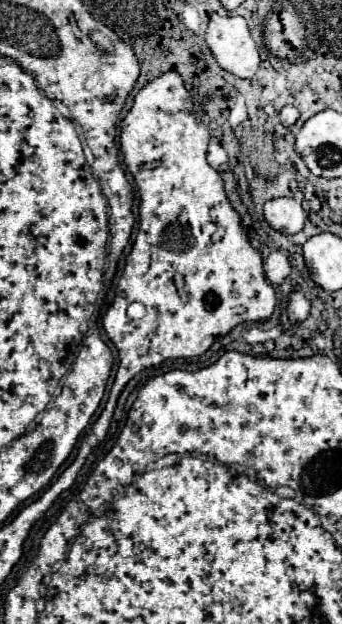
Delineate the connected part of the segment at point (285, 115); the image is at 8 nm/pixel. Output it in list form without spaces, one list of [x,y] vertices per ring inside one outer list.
[[[287,105],[287,107],[283,107],[283,109],[281,109],[281,123],[283,123],[285,127],[295,125],[295,121],[297,121],[297,119],[299,119],[299,111],[297,111],[295,107]]]

